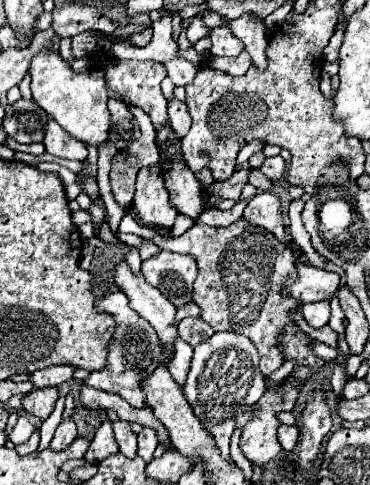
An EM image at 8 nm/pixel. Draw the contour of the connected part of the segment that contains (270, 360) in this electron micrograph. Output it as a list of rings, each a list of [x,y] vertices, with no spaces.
[[[243,218],[223,228],[193,224],[177,238],[165,234],[165,250],[195,256],[199,276],[195,280],[193,302],[201,308],[201,320],[213,330],[231,328],[237,334],[245,334],[261,354],[259,368],[263,376],[277,370],[283,364],[279,336],[287,326],[297,328],[291,316],[301,310],[301,304],[295,304],[291,296],[283,296],[283,288],[295,280],[293,250],[267,230],[247,224]]]

